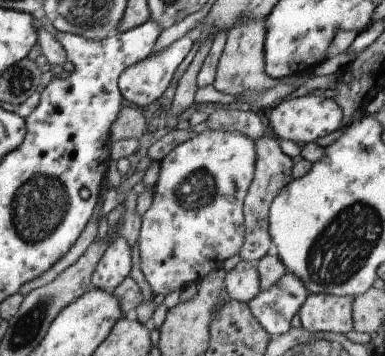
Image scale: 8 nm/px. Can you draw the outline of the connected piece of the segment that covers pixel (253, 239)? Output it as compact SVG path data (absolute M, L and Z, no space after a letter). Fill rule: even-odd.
M259 135L253 144L256 154L254 173L242 202L244 237L238 254L241 259L255 265L265 253L273 250L268 233L268 208L278 192L292 180L292 160L279 149L278 141L271 136Z

